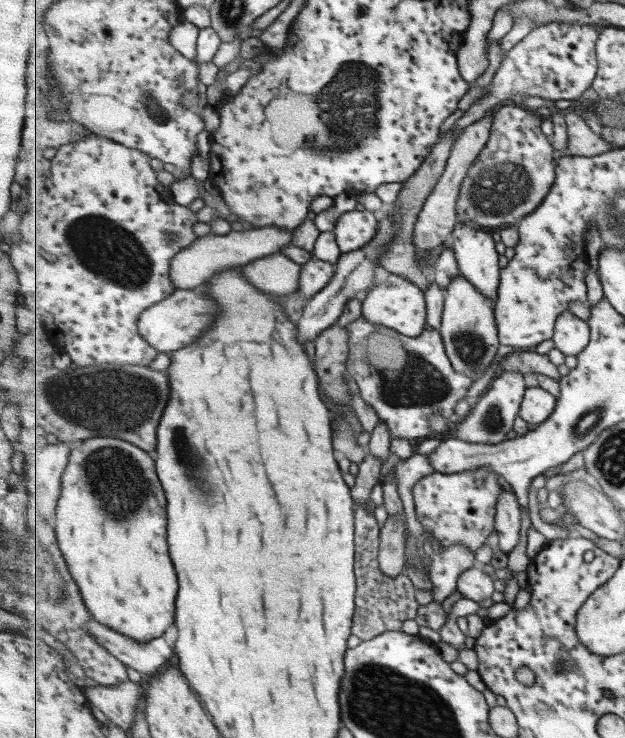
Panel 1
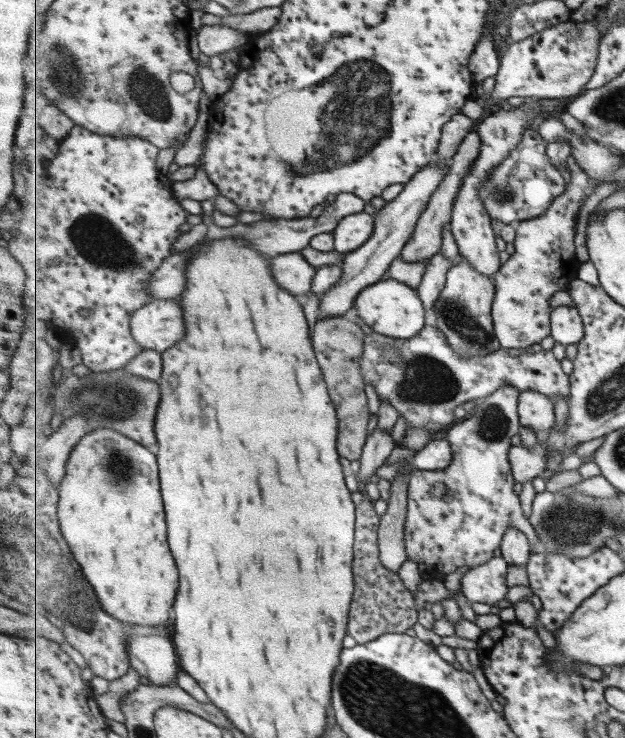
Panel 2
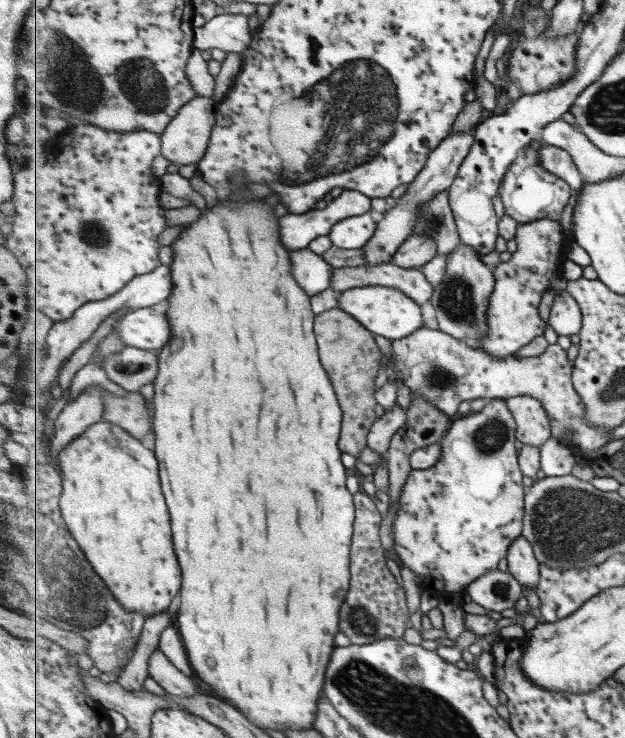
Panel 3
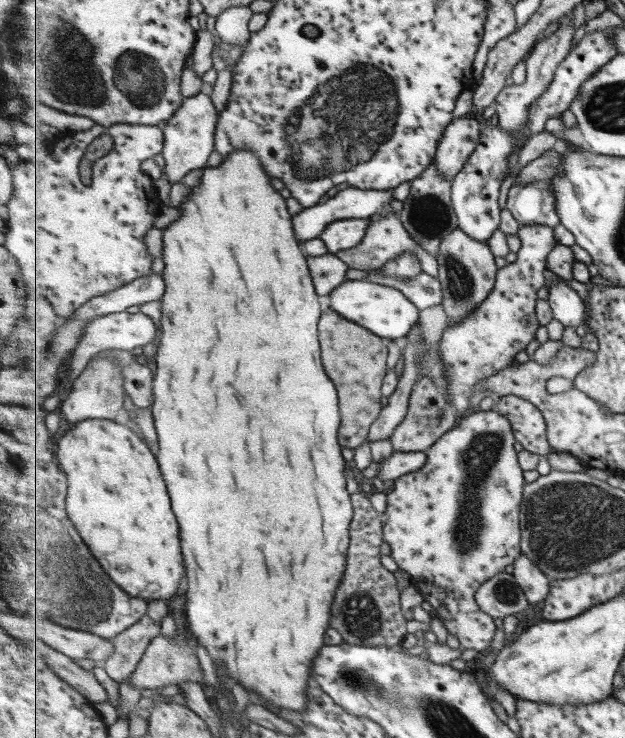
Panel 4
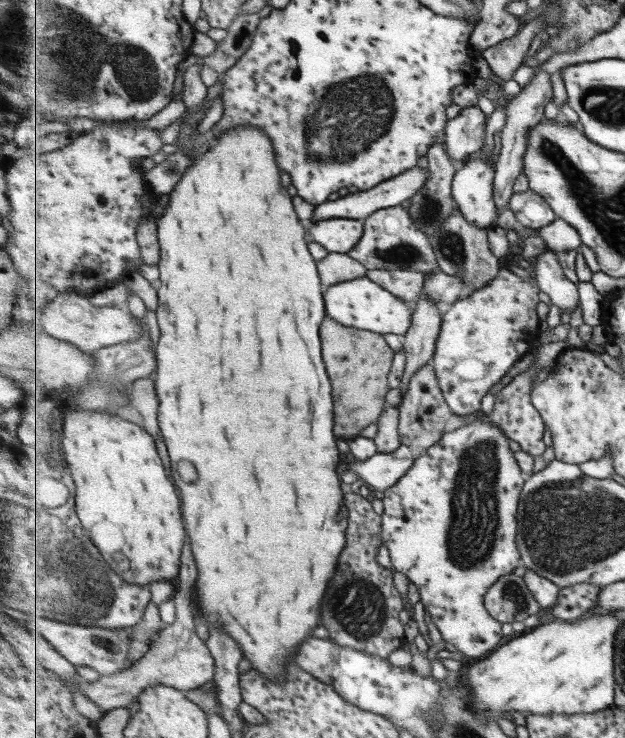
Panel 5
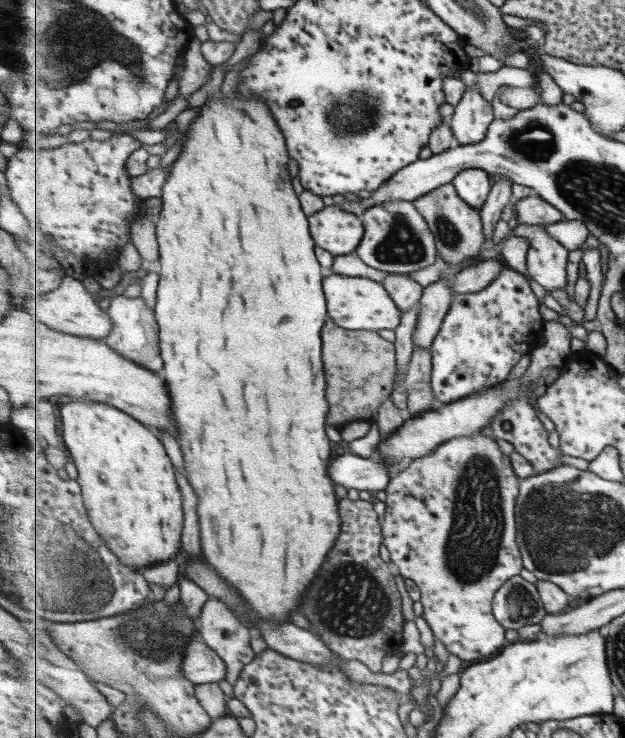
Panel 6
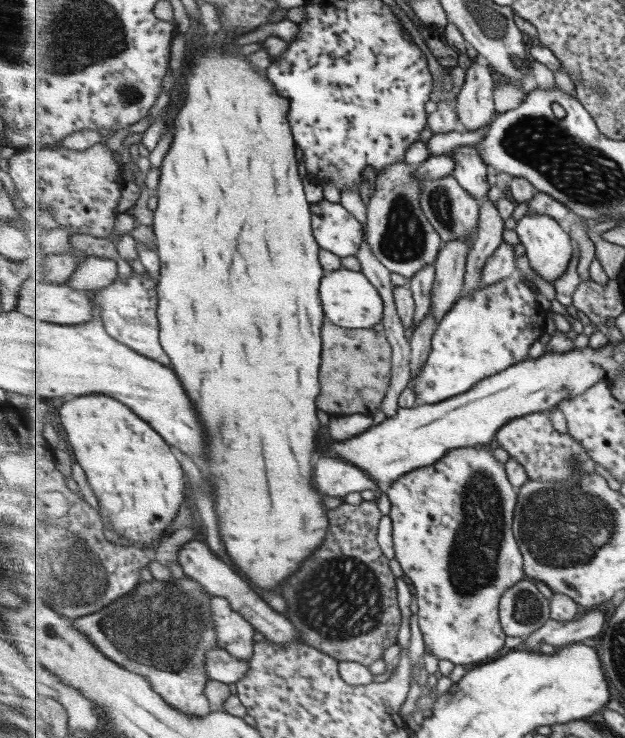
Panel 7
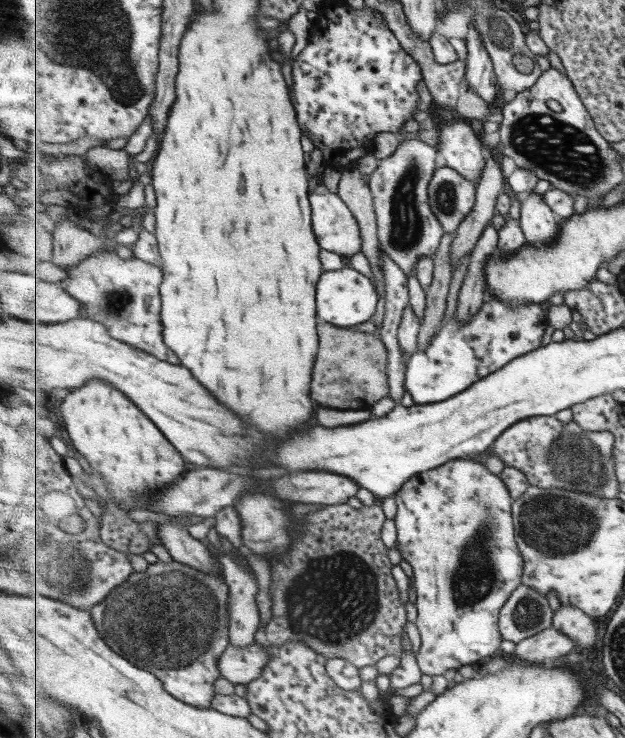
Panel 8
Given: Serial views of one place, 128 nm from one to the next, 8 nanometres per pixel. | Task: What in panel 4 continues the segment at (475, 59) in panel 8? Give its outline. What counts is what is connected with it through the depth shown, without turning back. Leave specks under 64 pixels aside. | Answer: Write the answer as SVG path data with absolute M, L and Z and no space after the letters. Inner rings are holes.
M475 118L459 119L449 124L434 158L441 176L452 181L463 170L481 141L481 133L481 126Z

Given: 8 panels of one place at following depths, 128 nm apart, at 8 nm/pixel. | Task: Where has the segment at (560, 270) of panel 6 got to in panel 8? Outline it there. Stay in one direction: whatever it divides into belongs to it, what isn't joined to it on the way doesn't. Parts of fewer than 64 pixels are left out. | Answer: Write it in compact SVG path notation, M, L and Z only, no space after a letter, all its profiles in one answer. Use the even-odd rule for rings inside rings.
M529 194L521 206L520 220L526 242L535 246L553 244L561 230L561 217L545 202L544 194Z

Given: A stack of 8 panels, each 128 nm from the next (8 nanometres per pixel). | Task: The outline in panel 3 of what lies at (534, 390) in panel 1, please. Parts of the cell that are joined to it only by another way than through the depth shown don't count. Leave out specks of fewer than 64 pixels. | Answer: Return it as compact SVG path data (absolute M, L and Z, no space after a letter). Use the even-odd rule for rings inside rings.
M528 395L506 399L516 418L517 438L540 448L552 437L552 418L541 399Z

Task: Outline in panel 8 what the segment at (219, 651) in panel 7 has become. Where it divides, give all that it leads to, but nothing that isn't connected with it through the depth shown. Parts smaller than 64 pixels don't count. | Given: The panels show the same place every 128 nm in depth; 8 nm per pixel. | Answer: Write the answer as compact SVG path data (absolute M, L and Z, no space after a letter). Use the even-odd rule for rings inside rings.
M259 642L251 646L230 644L219 662L221 676L235 684L246 685L261 676L262 670L269 665L271 654Z

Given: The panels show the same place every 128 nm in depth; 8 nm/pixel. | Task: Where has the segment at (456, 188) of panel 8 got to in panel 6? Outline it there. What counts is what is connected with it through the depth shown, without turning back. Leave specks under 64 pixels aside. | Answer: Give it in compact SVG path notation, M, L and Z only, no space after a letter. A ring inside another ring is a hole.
M452 182L413 200L413 206L417 206L417 212L425 218L429 230L435 235L437 250L446 264L461 268L461 264L467 260L479 260L485 245L482 216L479 210L469 206L465 199L461 198Z

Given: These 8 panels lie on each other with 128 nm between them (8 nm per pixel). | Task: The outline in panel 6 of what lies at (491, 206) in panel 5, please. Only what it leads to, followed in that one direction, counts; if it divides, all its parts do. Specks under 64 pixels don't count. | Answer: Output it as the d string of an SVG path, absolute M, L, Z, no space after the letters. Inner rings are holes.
M478 168L459 172L452 183L456 186L461 198L464 198L469 206L473 206L475 210L479 211L485 206L493 188L489 173Z

